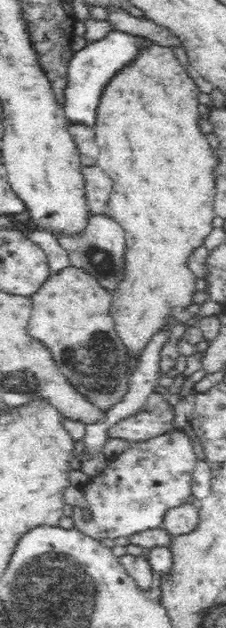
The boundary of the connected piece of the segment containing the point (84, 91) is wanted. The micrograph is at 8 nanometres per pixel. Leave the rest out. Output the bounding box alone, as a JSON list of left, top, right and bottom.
[63,28,150,127]

